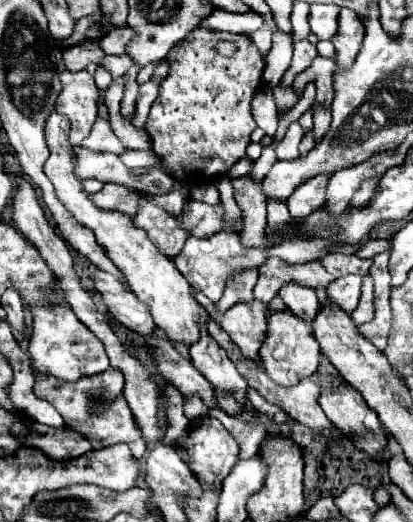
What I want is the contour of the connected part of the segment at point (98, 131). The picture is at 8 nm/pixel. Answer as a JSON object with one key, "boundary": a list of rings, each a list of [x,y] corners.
{"boundary":[[[98,117],[90,135],[86,137],[86,143],[82,143],[82,147],[92,149],[92,151],[110,151],[116,155],[122,155],[126,149],[120,143],[120,139],[114,135],[110,121],[106,117]]]}

